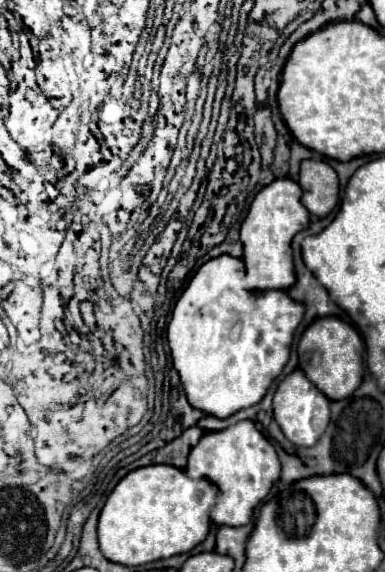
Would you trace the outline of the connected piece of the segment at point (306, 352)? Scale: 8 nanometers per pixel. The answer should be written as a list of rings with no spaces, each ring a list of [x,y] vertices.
[[[335,316],[317,318],[305,328],[305,332],[299,338],[299,346],[297,346],[299,368],[329,400],[343,400],[351,396],[355,388],[361,384],[363,350],[365,350],[365,344],[359,332],[351,324]]]

